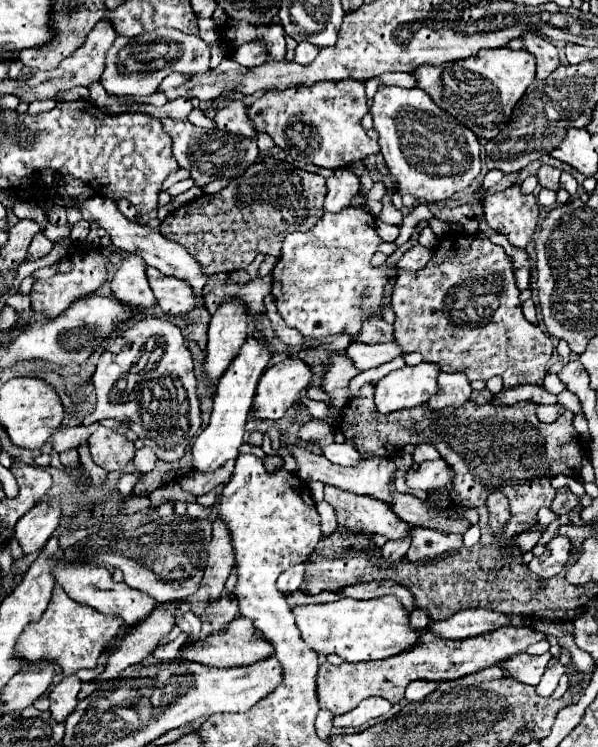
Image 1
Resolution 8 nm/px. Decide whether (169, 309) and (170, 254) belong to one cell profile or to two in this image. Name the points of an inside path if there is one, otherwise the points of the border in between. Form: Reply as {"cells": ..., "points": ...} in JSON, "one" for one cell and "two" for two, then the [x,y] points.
{"cells":"two","points":[[147,266],[158,269],[158,271],[166,275],[187,281],[192,286],[197,306]]}

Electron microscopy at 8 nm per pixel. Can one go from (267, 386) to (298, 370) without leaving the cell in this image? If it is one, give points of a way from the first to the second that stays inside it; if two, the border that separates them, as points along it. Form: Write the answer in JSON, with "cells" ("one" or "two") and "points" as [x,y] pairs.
{"cells":"one","points":[[282,376]]}

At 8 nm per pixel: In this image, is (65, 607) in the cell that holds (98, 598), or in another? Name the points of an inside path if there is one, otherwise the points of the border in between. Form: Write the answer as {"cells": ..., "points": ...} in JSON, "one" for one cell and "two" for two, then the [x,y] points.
{"cells":"two","points":[[55,582],[58,582],[64,588],[64,591],[72,601],[82,605],[89,605],[105,616],[119,617],[121,619],[119,632]]}

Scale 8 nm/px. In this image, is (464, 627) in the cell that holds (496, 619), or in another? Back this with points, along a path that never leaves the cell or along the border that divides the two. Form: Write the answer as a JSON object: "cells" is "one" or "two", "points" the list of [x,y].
{"cells":"one","points":[[466,629]]}

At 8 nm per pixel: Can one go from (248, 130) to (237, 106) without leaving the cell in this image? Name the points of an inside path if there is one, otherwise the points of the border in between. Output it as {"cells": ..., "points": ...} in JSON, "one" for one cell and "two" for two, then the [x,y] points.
{"cells":"one","points":[[238,120]]}

